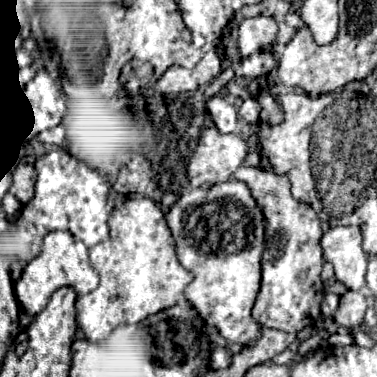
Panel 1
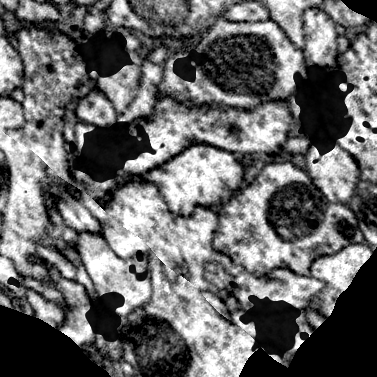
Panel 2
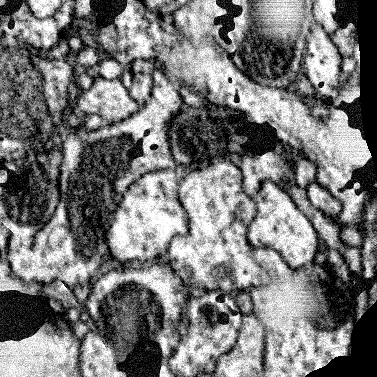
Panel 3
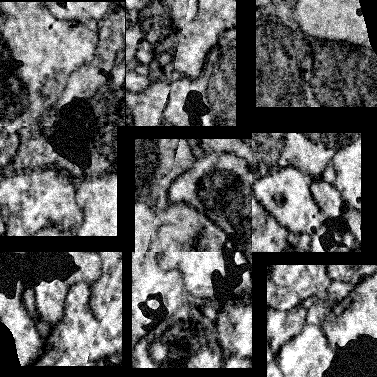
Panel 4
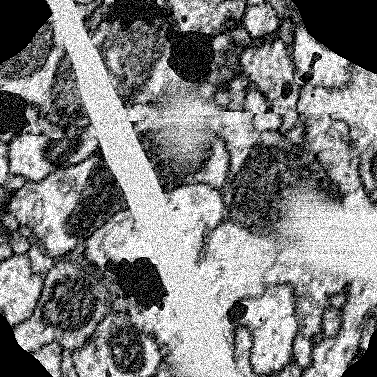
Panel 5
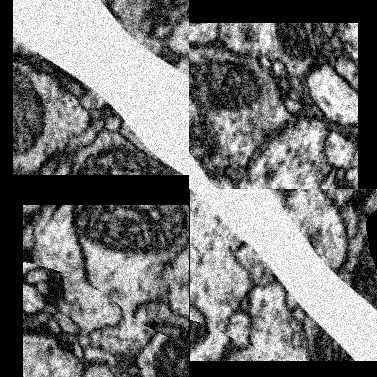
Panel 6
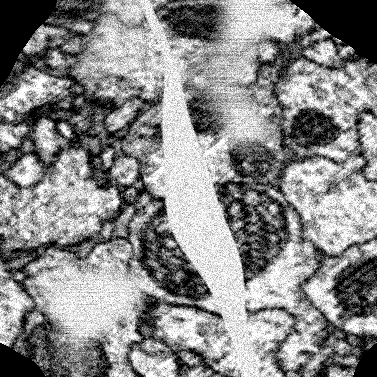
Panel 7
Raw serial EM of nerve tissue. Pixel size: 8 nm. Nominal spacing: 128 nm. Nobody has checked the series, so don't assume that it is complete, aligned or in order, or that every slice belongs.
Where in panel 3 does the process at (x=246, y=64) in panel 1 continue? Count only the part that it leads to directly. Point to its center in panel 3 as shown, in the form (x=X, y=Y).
(x=98, y=166)

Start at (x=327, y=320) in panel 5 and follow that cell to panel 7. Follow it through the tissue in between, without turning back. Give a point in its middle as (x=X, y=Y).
(x=325, y=53)

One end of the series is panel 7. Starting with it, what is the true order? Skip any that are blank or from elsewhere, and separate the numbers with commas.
7, 6, 1, 4, 5, 3, 2

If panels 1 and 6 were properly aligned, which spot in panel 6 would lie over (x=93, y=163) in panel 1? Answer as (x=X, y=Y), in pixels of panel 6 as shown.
(x=272, y=128)

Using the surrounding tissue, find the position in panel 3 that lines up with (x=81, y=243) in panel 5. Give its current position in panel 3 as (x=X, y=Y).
(x=102, y=268)

